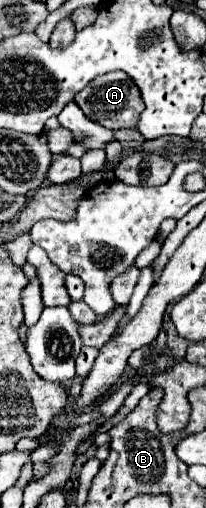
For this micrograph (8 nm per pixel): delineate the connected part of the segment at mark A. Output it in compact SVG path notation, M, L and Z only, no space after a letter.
M112 71L112 73L104 73L102 77L92 79L80 93L76 93L74 103L84 111L84 115L88 119L92 119L112 131L134 127L138 123L140 113L144 111L140 91L138 91L136 83L124 71Z

